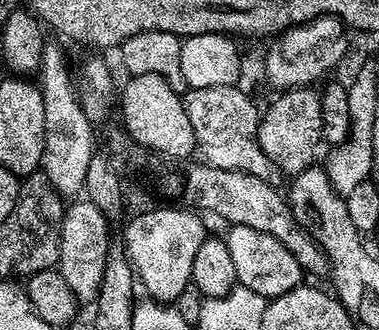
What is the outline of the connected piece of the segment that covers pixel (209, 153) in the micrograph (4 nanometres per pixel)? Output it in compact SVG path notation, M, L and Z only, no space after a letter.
M214 85L206 86L206 88L193 88L190 95L192 95L192 100L190 99L189 122L193 128L195 149L203 161L218 169L242 171L271 184L279 183L278 180L282 178L280 169L258 144L259 107L254 106L251 98L240 89L239 85Z

